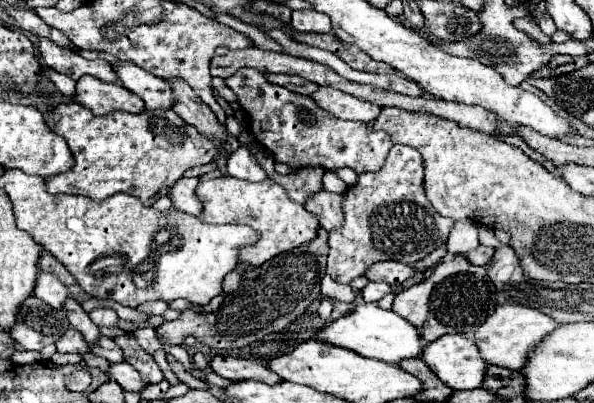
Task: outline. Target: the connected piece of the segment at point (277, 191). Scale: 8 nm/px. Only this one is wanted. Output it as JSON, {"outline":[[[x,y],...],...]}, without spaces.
{"outline":[[[224,175],[218,179],[202,181],[196,193],[204,201],[202,219],[206,223],[244,223],[252,229],[258,229],[260,241],[254,247],[246,247],[246,251],[242,251],[242,263],[248,263],[252,267],[258,267],[278,253],[290,251],[302,243],[310,243],[312,239],[316,239],[320,229],[318,215],[306,211],[302,203],[294,203],[288,197],[286,189],[270,177],[254,183],[248,179]]]}

